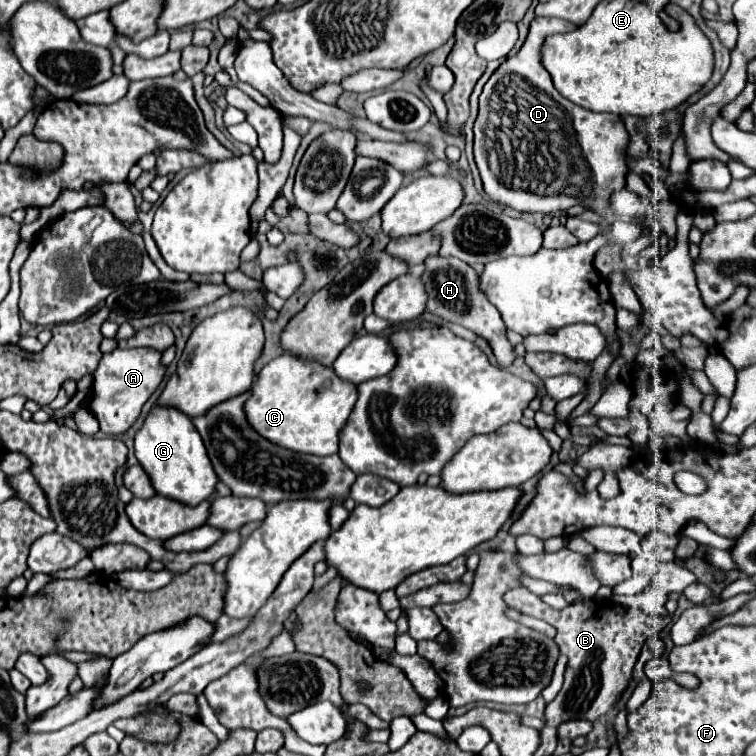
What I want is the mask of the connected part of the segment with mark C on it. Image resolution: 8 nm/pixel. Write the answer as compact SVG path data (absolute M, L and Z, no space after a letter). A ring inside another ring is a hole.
M280 355L266 363L250 387L250 399L244 403L246 421L258 435L270 443L318 457L338 451L338 431L356 403L356 385L342 381L328 367L306 363L292 355Z

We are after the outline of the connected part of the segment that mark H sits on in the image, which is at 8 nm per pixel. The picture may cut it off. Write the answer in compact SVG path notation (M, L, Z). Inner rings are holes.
M430 255L430 259L426 259L424 265L426 265L426 271L422 275L422 283L428 293L426 309L434 315L440 315L440 317L444 317L452 323L458 323L458 325L474 331L476 335L484 337L492 345L498 365L502 365L502 367L510 365L514 361L514 347L506 339L506 327L502 323L502 317L498 315L498 309L494 305L490 305L486 295L482 295L482 291L478 289L480 275L470 265L466 265L454 257L446 259L440 255Z

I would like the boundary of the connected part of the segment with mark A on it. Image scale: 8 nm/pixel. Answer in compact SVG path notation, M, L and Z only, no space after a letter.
M134 347L134 349L114 349L104 353L98 369L92 373L94 381L90 387L88 409L96 415L100 431L106 435L122 435L138 419L142 405L156 391L164 379L166 365L162 365L162 353L152 347Z

